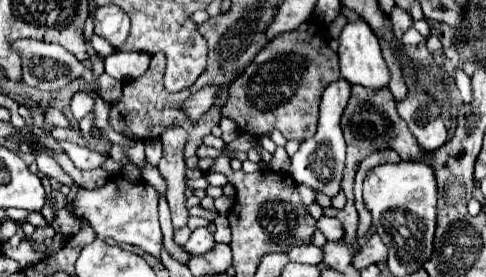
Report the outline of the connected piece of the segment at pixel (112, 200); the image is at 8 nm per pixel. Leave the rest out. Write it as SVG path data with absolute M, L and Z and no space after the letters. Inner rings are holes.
M111 176L109 182L99 190L79 190L73 212L85 216L101 240L113 238L117 244L133 244L147 254L159 258L163 248L163 236L157 218L157 192L149 184L131 184L123 176Z

